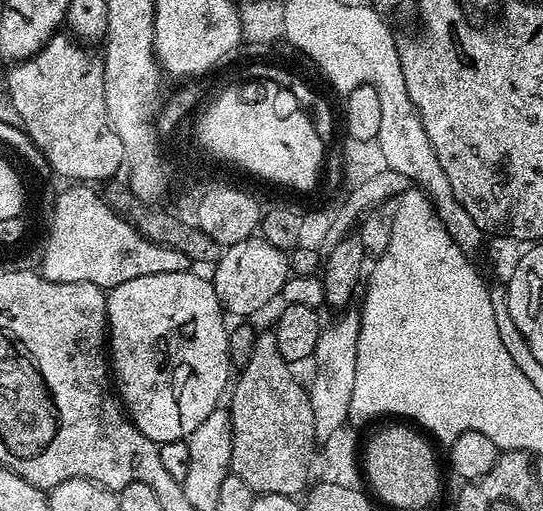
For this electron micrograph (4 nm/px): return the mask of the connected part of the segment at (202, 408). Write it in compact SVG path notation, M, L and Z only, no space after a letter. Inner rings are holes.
M188 270L132 278L108 289L105 301L107 344L111 349L111 368L115 373L120 403L133 425L159 446L188 440L195 426L199 426L199 422L222 403L231 384L230 329L225 326L227 316L215 294L212 279L205 277L204 280L194 272Z

